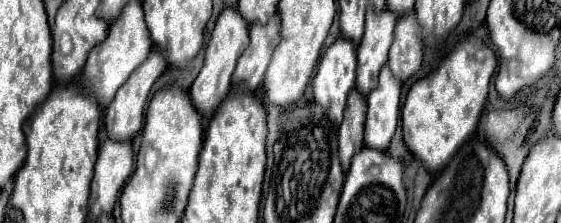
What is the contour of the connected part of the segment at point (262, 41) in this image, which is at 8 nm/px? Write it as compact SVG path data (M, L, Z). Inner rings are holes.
M279 16L271 18L271 22L263 26L259 26L259 22L251 24L249 36L251 36L251 42L237 62L237 68L233 72L233 84L235 86L245 84L247 90L255 92L263 82L271 54L281 38L279 36Z

